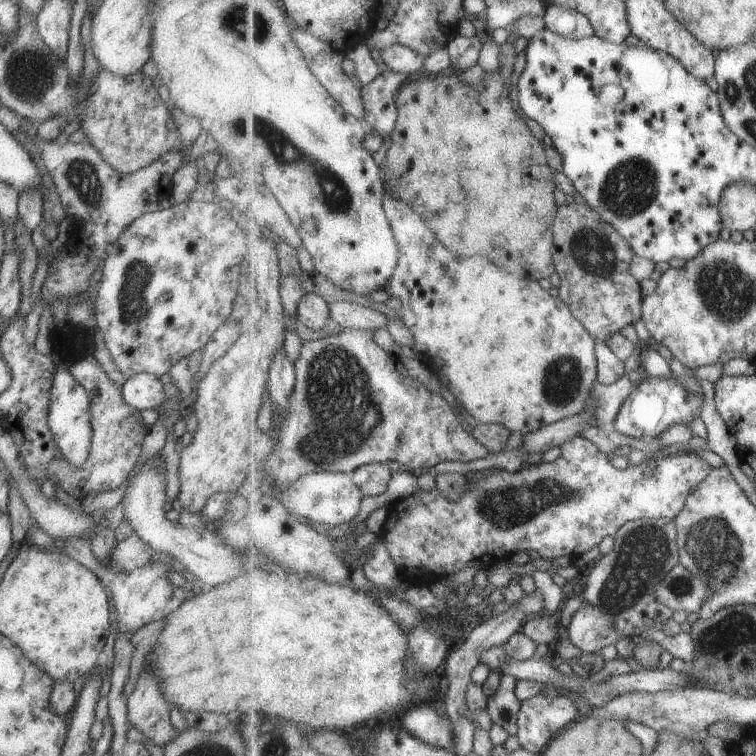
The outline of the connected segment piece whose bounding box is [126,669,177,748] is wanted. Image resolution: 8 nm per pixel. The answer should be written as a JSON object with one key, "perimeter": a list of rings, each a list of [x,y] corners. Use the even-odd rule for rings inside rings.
{"perimeter":[[[143,669],[134,690],[126,698],[126,715],[130,728],[135,727],[162,748],[177,736],[169,723],[169,707],[159,692],[158,681],[152,677],[152,673]]]}

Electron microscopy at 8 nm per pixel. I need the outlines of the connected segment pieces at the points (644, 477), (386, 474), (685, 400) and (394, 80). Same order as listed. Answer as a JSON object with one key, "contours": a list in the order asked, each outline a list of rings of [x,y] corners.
{"contours":[[[[575,436],[575,438],[563,443],[559,448],[561,454],[554,461],[539,463],[525,469],[519,468],[515,473],[509,473],[505,469],[493,468],[493,470],[475,471],[465,474],[468,476],[470,482],[466,487],[464,496],[458,501],[447,498],[440,490],[434,488],[432,491],[417,489],[411,496],[396,502],[388,516],[388,521],[385,523],[383,538],[385,546],[392,554],[400,574],[403,574],[405,578],[413,583],[430,584],[447,577],[449,574],[453,574],[453,572],[459,572],[459,570],[463,570],[463,568],[469,568],[469,566],[488,568],[497,562],[505,561],[513,552],[521,549],[525,551],[529,550],[529,552],[536,550],[544,559],[549,561],[554,558],[559,558],[559,556],[568,556],[571,560],[574,560],[580,557],[581,554],[589,552],[593,546],[599,546],[605,536],[611,536],[615,539],[618,530],[629,521],[637,519],[660,519],[665,517],[674,519],[684,509],[686,499],[690,497],[689,492],[691,492],[691,488],[705,481],[714,469],[707,460],[703,460],[701,456],[698,456],[694,452],[677,452],[670,457],[647,455],[638,465],[628,465],[625,469],[617,469],[611,464],[611,454],[601,452],[591,440],[587,440],[587,438],[581,436]]],[[[369,463],[353,471],[354,481],[362,488],[364,496],[387,492],[393,473],[387,463]]],[[[644,375],[638,387],[625,399],[620,413],[614,420],[616,432],[637,439],[651,436],[658,439],[676,423],[691,424],[697,416],[701,418],[704,396],[691,392],[689,384],[683,384],[675,377],[651,377]]],[[[389,70],[361,88],[366,110],[363,122],[367,130],[391,138],[398,121],[398,94],[409,80],[406,74]]]]}

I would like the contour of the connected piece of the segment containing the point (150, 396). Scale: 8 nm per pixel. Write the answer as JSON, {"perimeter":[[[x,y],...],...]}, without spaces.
{"perimeter":[[[137,373],[125,378],[120,393],[123,400],[138,411],[159,410],[159,404],[165,398],[161,382],[151,373]]]}

